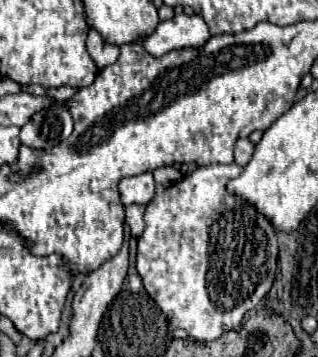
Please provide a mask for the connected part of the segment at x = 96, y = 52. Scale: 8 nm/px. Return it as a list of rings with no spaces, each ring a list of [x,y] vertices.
[[[93,28],[89,30],[89,38],[87,38],[87,52],[93,58],[93,62],[97,64],[97,68],[105,68],[111,66],[117,56],[119,56],[119,48],[113,44],[107,44]]]

